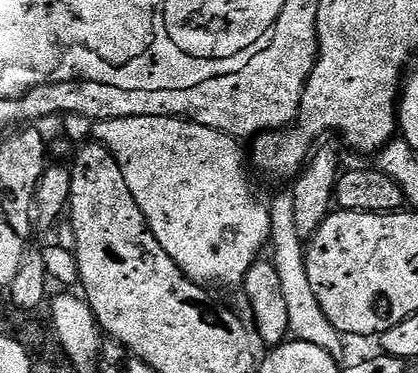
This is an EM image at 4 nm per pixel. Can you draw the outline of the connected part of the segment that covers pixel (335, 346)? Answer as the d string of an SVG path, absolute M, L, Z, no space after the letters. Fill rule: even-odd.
M293 194L278 195L268 203L271 217L271 233L269 246L274 247L272 262L276 265L276 274L280 277L280 290L284 293L284 301L288 305L288 325L290 335L299 343L317 345L328 354L341 356L344 336L324 317L324 309L320 309L320 301L316 301L316 293L312 293L312 285L308 281L306 268L306 249L300 233L296 233L296 209Z

